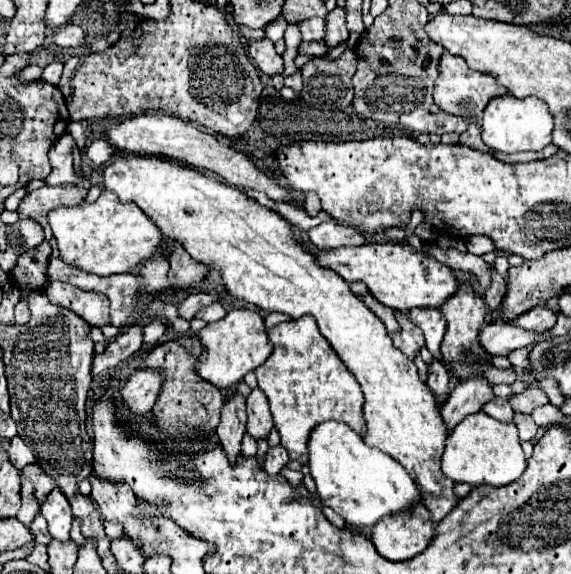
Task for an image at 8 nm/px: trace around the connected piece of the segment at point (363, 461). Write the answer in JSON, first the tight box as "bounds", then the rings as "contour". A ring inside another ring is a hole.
{"bounds":[310,421,422,527],"contour":[[[324,421],[314,427],[310,441],[310,475],[326,507],[332,507],[350,527],[374,527],[386,515],[410,513],[422,503],[416,483],[390,455],[370,449],[346,423]]]}

